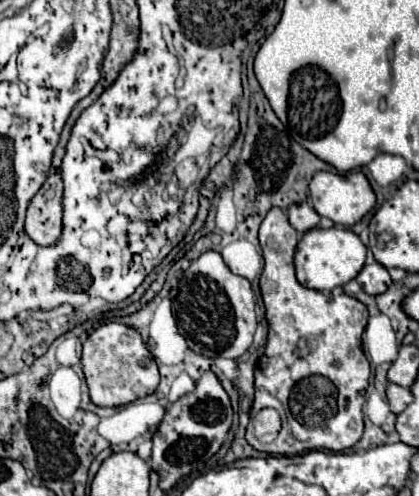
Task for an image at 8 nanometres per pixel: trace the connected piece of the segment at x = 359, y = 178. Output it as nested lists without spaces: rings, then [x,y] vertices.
[[[318,172],[310,184],[310,200],[320,216],[326,216],[340,226],[354,226],[376,206],[374,190],[370,188],[370,182],[362,172],[344,172],[344,174]]]

